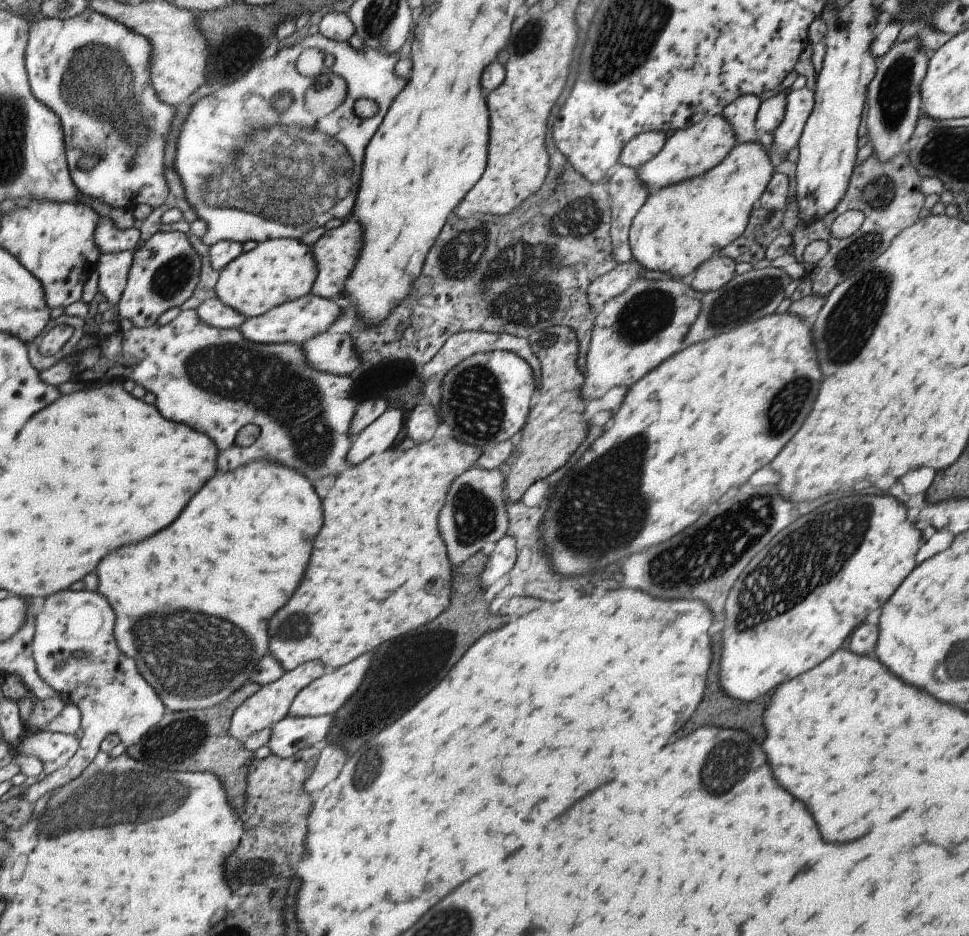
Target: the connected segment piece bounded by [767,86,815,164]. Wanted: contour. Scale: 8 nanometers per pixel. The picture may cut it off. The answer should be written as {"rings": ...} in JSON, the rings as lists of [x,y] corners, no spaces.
{"rings":[[[806,86],[801,90],[787,91],[786,107],[782,123],[772,132],[772,146],[768,154],[772,162],[779,164],[799,146],[805,123],[814,107],[814,91]]]}

